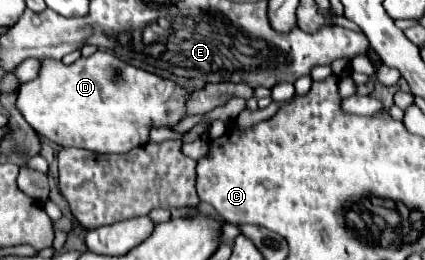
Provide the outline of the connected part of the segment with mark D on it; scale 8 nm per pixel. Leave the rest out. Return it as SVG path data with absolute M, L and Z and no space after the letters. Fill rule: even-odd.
M96 51L91 57L81 57L73 65L63 65L55 59L43 59L39 77L21 85L17 109L25 121L45 139L61 147L79 147L95 153L127 153L133 147L149 143L149 131L155 127L175 127L187 117L187 97L191 91L179 83L143 69L137 69L109 51Z

